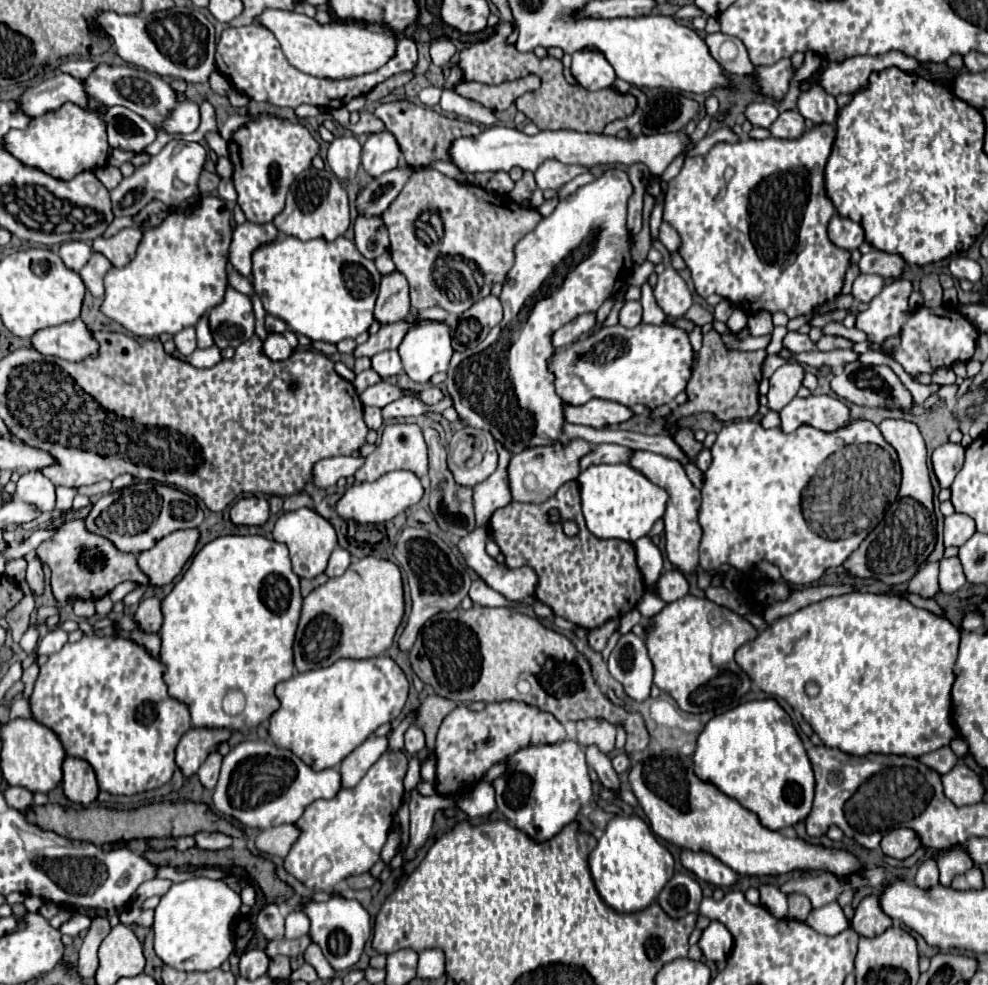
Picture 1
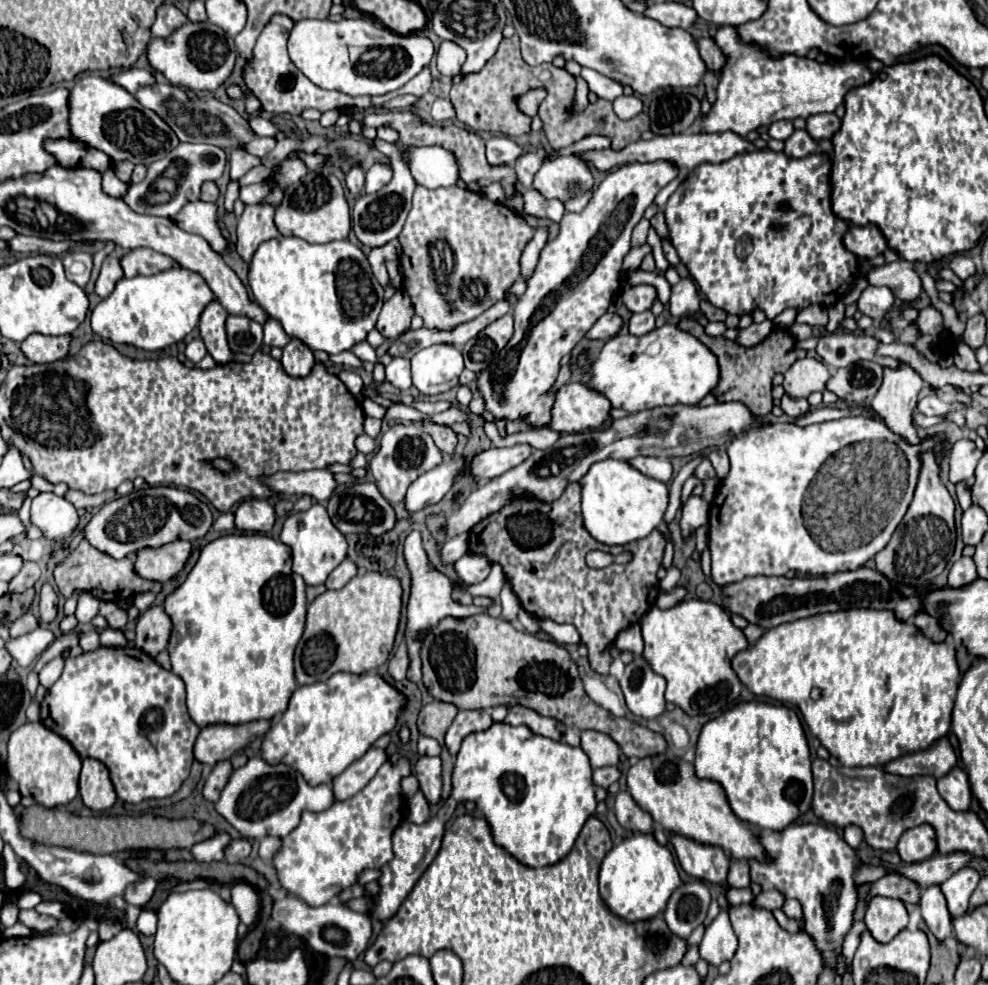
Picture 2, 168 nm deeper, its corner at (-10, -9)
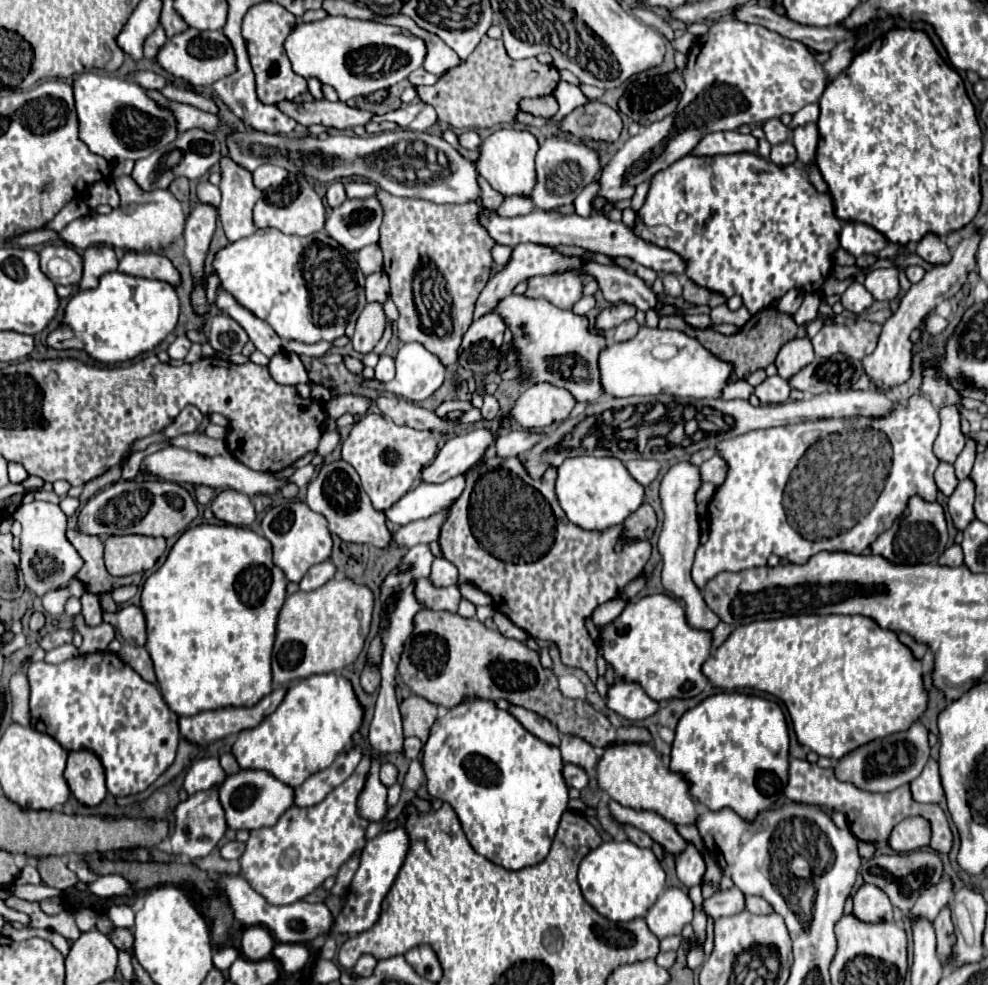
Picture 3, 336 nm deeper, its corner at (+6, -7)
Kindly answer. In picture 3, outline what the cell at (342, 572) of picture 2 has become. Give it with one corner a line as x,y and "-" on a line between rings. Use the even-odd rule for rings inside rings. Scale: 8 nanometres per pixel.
330,559
310,567
308,573
304,575
304,579
300,581
300,589
302,591
314,591
314,589
322,587
326,581
330,581
334,577
334,571
336,571
336,567
334,567
334,563

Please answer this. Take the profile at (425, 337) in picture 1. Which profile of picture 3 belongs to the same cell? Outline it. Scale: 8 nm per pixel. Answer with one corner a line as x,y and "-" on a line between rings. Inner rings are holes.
406,343
396,355
396,377
394,381
382,383
373,379
365,379
363,387
388,391
404,397
408,401
424,401
428,399
446,377
444,365
440,365
440,359
422,345

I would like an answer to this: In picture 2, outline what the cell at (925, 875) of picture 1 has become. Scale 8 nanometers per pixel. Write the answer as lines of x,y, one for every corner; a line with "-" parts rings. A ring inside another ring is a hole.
930,885
922,891
920,909
922,909
922,917
924,917
926,925
940,941
944,941
946,937
952,935
952,919
950,919
948,907
946,907
946,899
938,885

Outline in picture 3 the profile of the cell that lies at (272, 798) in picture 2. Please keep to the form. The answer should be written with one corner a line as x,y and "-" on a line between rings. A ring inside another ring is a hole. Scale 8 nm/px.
244,769
236,775
228,775
228,779
220,785
220,803
226,811
226,821
228,827
238,831
238,829
260,829
274,825
284,813
284,809
292,807
292,787
284,785
282,781
276,781
270,773
264,771
254,771
254,769

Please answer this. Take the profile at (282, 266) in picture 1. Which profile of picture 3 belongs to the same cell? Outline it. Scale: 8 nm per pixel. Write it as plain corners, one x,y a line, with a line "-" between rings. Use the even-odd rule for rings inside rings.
272,227
258,229
254,235
222,247
214,255
212,269
220,279
220,287
228,291
244,309
248,309
252,315
268,323
282,339
296,339
302,343
334,341
342,337
358,305
358,289
366,281
354,253
346,251
326,233
298,237
298,235
284,235

